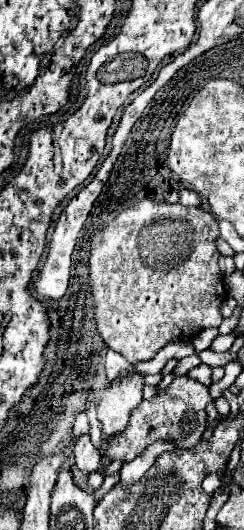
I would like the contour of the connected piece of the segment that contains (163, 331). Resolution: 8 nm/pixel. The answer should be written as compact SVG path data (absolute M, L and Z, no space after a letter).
M140 200L140 202L132 204L130 208L120 212L118 218L110 226L106 226L98 236L94 236L92 256L90 256L90 286L92 286L92 296L94 296L94 302L96 302L96 324L98 324L98 332L102 334L104 342L112 350L122 354L130 364L138 364L138 362L144 362L144 360L152 360L156 356L156 352L160 348L164 348L174 338L180 338L180 336L192 338L194 334L198 334L204 328L220 326L220 322L222 322L220 304L226 298L226 286L224 286L222 272L218 268L218 258L220 258L220 252L216 248L218 236L220 236L218 216L210 214L208 210L186 208L182 204L160 204L160 202L152 202L152 200Z

